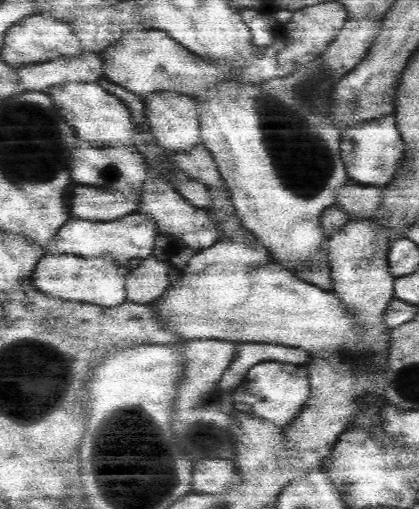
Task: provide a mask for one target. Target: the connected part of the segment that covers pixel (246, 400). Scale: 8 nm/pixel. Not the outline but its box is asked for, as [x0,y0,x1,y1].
[233,361,313,427]

